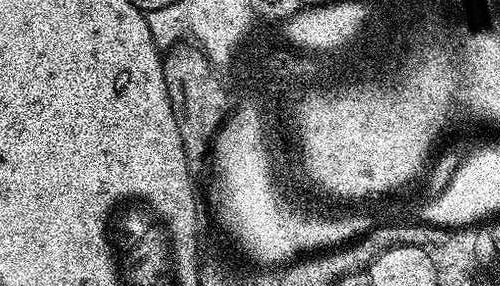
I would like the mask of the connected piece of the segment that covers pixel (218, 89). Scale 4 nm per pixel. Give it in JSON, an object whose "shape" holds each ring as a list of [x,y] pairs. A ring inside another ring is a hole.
{"shape":[[[191,42],[176,44],[163,56],[165,90],[169,90],[173,118],[177,118],[177,130],[181,134],[183,149],[191,162],[208,159],[212,141],[233,108],[233,100],[227,97],[226,86],[217,77],[211,76],[211,71],[213,65],[203,49]]]}

